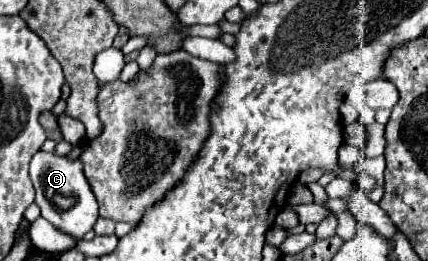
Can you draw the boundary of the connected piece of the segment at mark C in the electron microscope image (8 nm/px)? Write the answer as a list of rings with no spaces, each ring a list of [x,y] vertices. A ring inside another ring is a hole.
[[[38,151],[30,161],[30,177],[36,187],[36,205],[42,209],[42,217],[48,219],[62,233],[82,239],[98,221],[98,203],[82,173],[82,163],[68,161],[54,153]],[[64,201],[64,203],[62,203]]]

